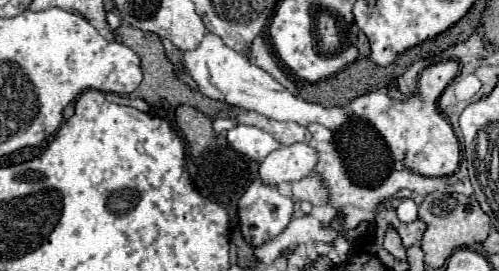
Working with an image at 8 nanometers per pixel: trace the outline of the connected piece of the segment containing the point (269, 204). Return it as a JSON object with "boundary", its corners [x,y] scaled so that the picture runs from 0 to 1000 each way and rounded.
{"boundary":[[[507,668],[479,734],[475,793],[487,882],[503,911],[519,911],[579,830],[587,742],[567,727],[551,690],[527,690],[527,675]]]}

